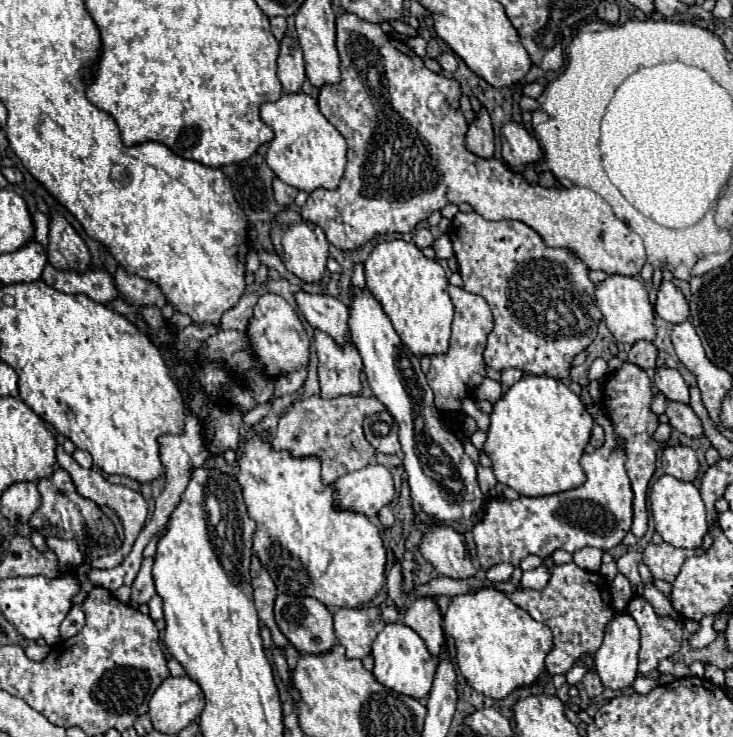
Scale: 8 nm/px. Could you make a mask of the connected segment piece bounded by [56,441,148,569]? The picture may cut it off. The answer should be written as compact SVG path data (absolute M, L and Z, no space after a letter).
M58 441L58 447L56 447L56 461L58 461L58 465L60 465L64 471L70 473L70 477L72 477L72 481L74 481L74 485L76 485L76 491L78 491L84 499L90 499L90 501L98 503L100 507L110 507L110 509L114 509L116 515L120 517L122 527L124 527L124 543L122 543L122 547L120 547L118 551L114 551L114 555L106 555L106 557L94 559L94 561L90 563L90 567L114 569L114 567L122 565L122 561L126 559L126 555L128 555L130 549L132 549L132 543L136 541L138 533L140 533L140 531L144 529L144 525L146 525L146 517L148 517L148 503L146 503L146 499L144 499L140 493L136 493L136 491L132 491L132 489L128 489L128 487L124 487L124 485L112 485L112 483L108 483L108 481L102 477L102 473L100 473L98 469L82 469L82 467L72 459L72 455L64 453L60 441Z

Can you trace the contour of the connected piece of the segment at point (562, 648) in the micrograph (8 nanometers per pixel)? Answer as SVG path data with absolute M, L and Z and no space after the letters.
M550 557L544 559L552 579L540 591L524 589L510 595L510 599L528 611L536 621L548 625L553 634L554 651L546 657L546 669L550 675L566 673L582 653L596 653L602 645L606 623L612 615L608 581L600 573L580 569L576 563L556 565Z

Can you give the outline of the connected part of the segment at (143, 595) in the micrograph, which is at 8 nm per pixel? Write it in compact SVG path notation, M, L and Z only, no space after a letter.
M144 559L140 573L136 581L132 583L132 601L138 605L148 603L156 595L156 587L152 579L152 565L154 565L154 559Z

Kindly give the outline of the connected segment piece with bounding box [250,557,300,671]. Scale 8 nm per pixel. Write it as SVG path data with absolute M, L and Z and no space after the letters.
M254 557L252 559L252 565L250 565L250 575L252 575L252 587L254 587L254 605L258 609L258 619L262 625L266 625L270 629L270 635L272 635L272 641L274 641L274 647L280 647L284 649L284 657L286 657L286 663L290 667L290 671L294 671L298 659L300 659L300 653L288 643L288 639L280 633L276 621L274 621L274 599L276 599L276 587L270 579L270 575L262 569L260 561Z

